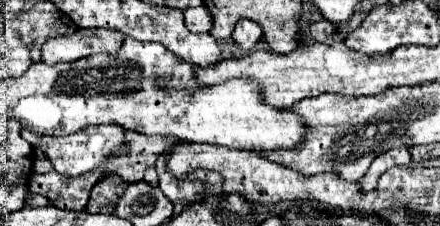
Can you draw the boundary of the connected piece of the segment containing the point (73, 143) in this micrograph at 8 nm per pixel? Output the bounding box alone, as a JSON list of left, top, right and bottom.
[21,124,129,178]

